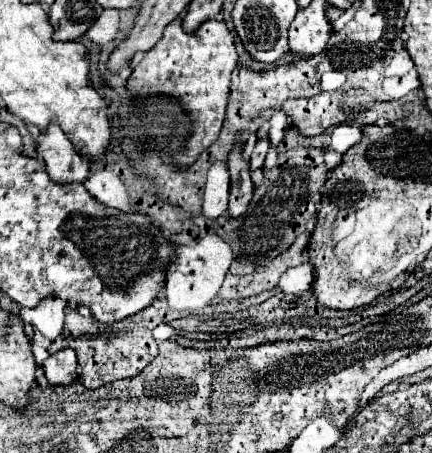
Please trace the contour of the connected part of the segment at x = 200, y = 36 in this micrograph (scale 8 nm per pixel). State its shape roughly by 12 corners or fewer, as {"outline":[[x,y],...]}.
{"outline":[[179,16],[133,68],[133,96],[173,94],[193,120],[185,168],[219,136],[233,34]]}

